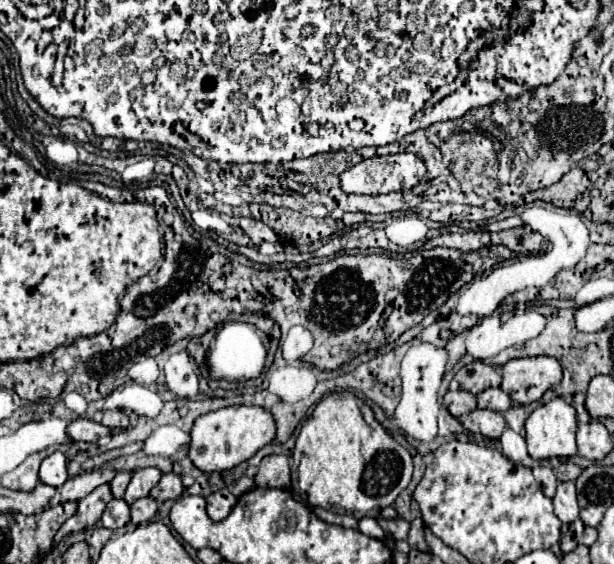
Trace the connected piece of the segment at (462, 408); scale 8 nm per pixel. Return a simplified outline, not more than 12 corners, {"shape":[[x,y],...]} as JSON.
{"shape":[[466,390],[446,392],[444,406],[452,416],[476,408],[476,396]]}

